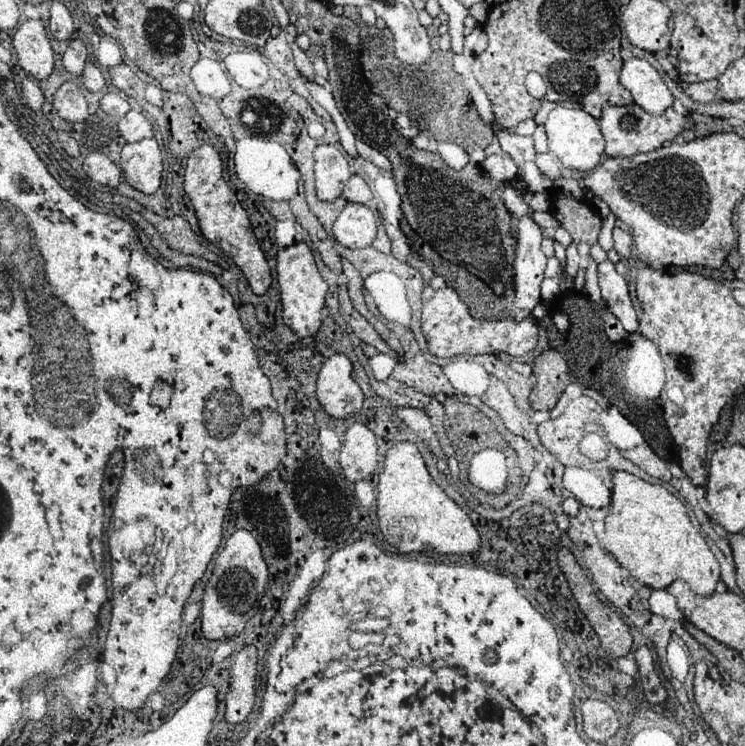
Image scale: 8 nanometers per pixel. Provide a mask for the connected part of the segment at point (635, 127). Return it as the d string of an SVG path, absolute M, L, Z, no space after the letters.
M628 105L628 107L606 107L602 111L600 119L600 131L606 139L606 155L610 157L632 157L636 153L648 153L664 143L672 141L680 131L692 127L692 119L686 115L676 115L676 111L670 107L664 111L664 115L650 115L640 105Z

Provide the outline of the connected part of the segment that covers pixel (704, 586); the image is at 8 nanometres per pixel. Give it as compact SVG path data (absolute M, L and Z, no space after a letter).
M626 471L614 473L612 505L602 543L636 581L652 589L668 589L676 579L684 579L694 593L708 597L720 581L718 559L692 523L684 503L662 485L650 485Z

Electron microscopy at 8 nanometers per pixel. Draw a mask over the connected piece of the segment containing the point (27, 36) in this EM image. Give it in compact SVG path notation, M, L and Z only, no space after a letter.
M24 21L18 25L14 37L14 51L20 67L36 77L46 79L54 69L54 51L48 41L48 33L42 21Z

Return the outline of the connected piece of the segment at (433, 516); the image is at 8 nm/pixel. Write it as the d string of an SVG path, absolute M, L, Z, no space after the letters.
M400 441L392 445L386 453L382 473L378 477L378 525L384 535L384 539L394 545L400 553L412 553L412 551L422 551L422 547L434 547L440 553L448 555L468 555L474 553L480 547L480 537L470 521L470 517L438 487L438 483L430 477L424 457L420 455L418 447L408 441Z

